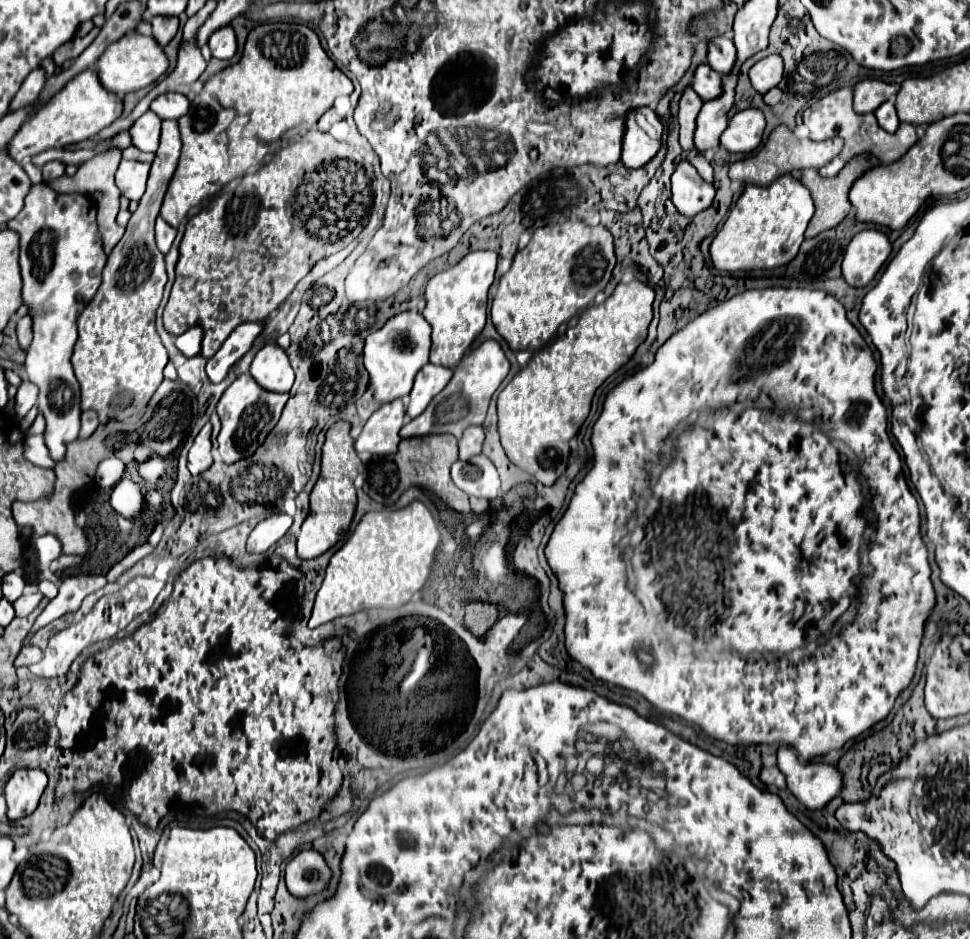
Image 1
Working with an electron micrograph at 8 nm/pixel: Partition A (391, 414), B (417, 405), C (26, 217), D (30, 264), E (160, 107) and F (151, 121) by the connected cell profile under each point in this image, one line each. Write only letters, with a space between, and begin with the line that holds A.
A
B
C D
E
F

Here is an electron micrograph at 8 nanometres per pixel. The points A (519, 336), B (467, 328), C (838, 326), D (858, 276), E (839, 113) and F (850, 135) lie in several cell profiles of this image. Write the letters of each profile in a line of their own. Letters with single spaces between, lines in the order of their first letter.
A
B
C
D
E F

